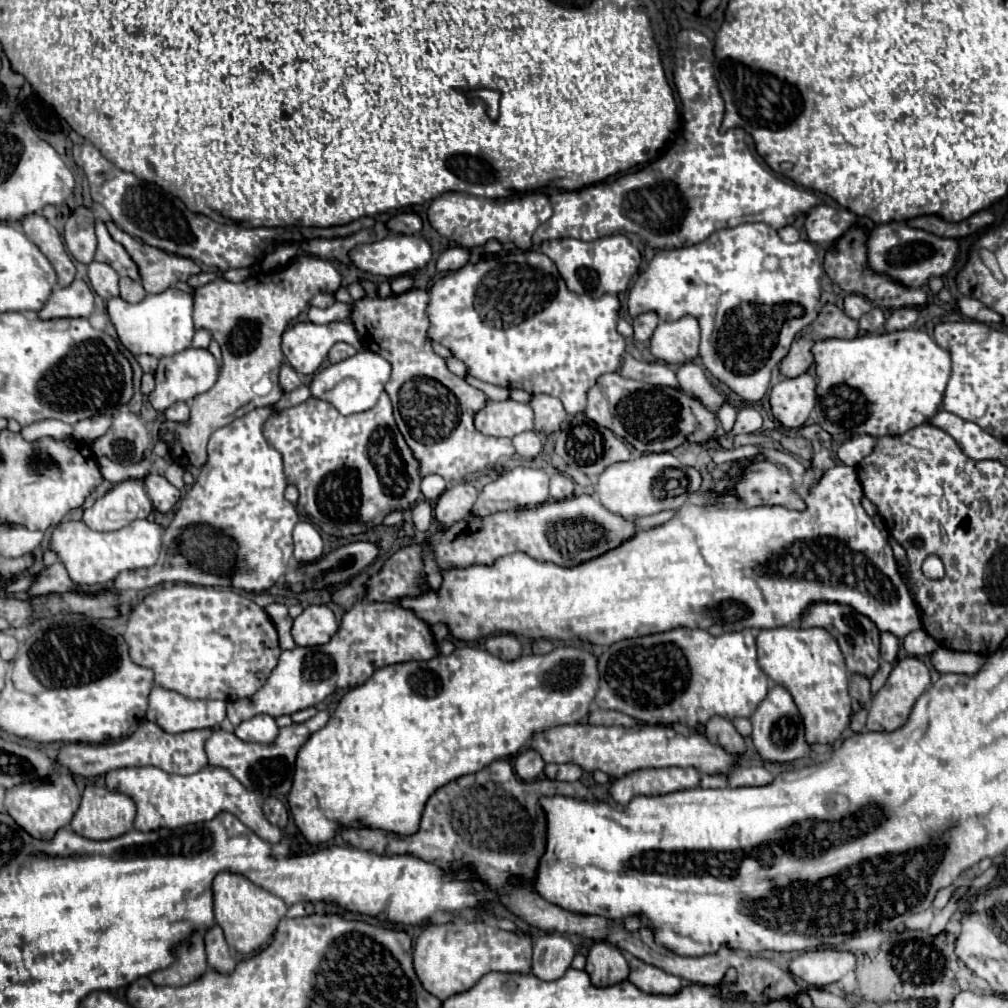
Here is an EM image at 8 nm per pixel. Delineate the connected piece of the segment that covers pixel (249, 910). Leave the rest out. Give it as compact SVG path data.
M219 872L213 880L213 912L215 912L215 922L225 932L227 944L241 954L249 954L271 938L277 922L287 914L287 906L281 898L255 886L243 874Z

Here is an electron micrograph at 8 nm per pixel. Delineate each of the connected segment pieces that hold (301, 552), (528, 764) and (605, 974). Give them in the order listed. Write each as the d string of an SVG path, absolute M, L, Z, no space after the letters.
M301 520L295 526L293 540L295 540L295 560L299 562L313 562L323 552L323 540L317 528L307 520Z
M525 748L517 760L515 760L515 772L523 778L523 780L535 780L541 776L545 768L543 758L533 750L533 748Z
M595 942L587 954L587 966L595 986L613 986L629 976L627 958L619 948L607 942Z

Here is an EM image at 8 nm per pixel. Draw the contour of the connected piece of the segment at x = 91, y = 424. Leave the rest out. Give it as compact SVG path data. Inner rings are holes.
M99 416L99 418L87 418L83 422L77 422L73 426L73 438L83 442L93 442L99 436L103 436L111 426L111 416Z

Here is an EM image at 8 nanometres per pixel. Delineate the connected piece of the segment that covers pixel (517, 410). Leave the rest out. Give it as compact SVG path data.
M489 402L475 416L475 428L485 436L513 438L525 430L533 430L533 410L521 402Z

